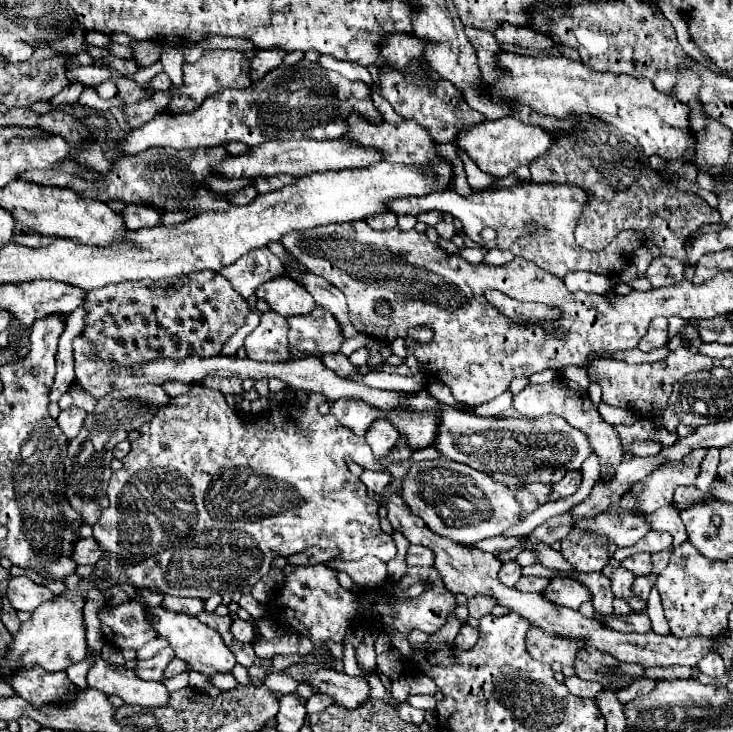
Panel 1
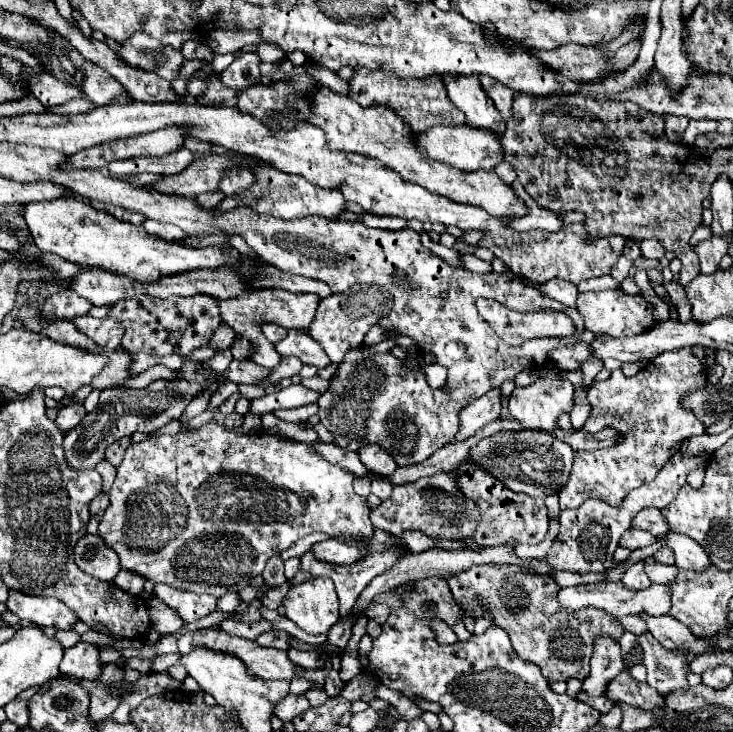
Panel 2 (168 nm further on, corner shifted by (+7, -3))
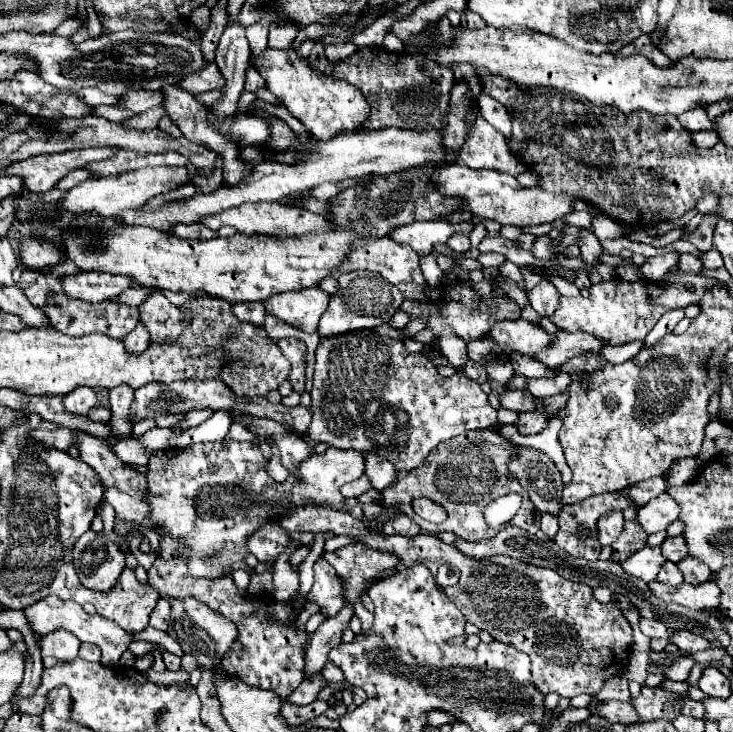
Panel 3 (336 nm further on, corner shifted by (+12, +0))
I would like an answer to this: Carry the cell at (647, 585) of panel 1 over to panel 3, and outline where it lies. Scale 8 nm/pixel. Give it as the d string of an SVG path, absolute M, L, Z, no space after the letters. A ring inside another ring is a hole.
M644 547L644 549L632 553L632 557L628 557L626 561L622 561L620 565L622 565L622 569L624 569L628 575L638 577L638 579L642 579L644 583L648 583L648 581L654 581L654 579L656 579L658 569L660 569L660 565L662 565L664 561L666 561L666 559L664 559L660 547L654 547L654 549L652 549L652 547Z

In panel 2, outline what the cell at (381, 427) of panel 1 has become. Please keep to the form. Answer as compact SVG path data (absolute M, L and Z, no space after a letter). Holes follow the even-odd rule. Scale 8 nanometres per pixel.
M377 444L361 448L359 458L361 458L361 462L363 462L369 470L377 472L379 476L387 476L387 474L391 474L391 472L397 468L395 460L393 460L389 454L385 454L383 448L377 448Z

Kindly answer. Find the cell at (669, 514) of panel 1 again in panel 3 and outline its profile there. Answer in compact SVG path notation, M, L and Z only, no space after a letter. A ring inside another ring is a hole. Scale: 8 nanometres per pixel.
M692 555L684 557L684 561L680 561L678 567L684 573L684 583L698 585L698 583L708 581L708 577L710 577L710 569L702 561L696 561L696 557L692 557Z

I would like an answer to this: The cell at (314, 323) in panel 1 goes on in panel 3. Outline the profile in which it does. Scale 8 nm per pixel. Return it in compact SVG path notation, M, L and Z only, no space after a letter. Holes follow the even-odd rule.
M354 271L338 277L338 293L330 297L330 305L320 317L318 335L336 337L340 333L350 333L352 329L372 329L380 323L390 321L390 317L400 309L402 293L380 275L372 271Z

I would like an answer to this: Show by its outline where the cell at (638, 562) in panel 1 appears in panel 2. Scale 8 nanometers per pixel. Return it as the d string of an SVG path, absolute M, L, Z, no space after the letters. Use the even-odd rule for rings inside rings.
M647 558L645 560L645 572L647 576L651 578L651 582L657 582L657 584L669 584L677 578L677 566L665 566L665 564L659 564L657 560L653 558Z

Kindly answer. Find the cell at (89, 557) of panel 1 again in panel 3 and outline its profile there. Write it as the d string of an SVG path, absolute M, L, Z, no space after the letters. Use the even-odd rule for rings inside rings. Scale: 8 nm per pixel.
M92 529L76 541L72 559L82 585L94 591L110 591L126 567L120 547L106 533Z

